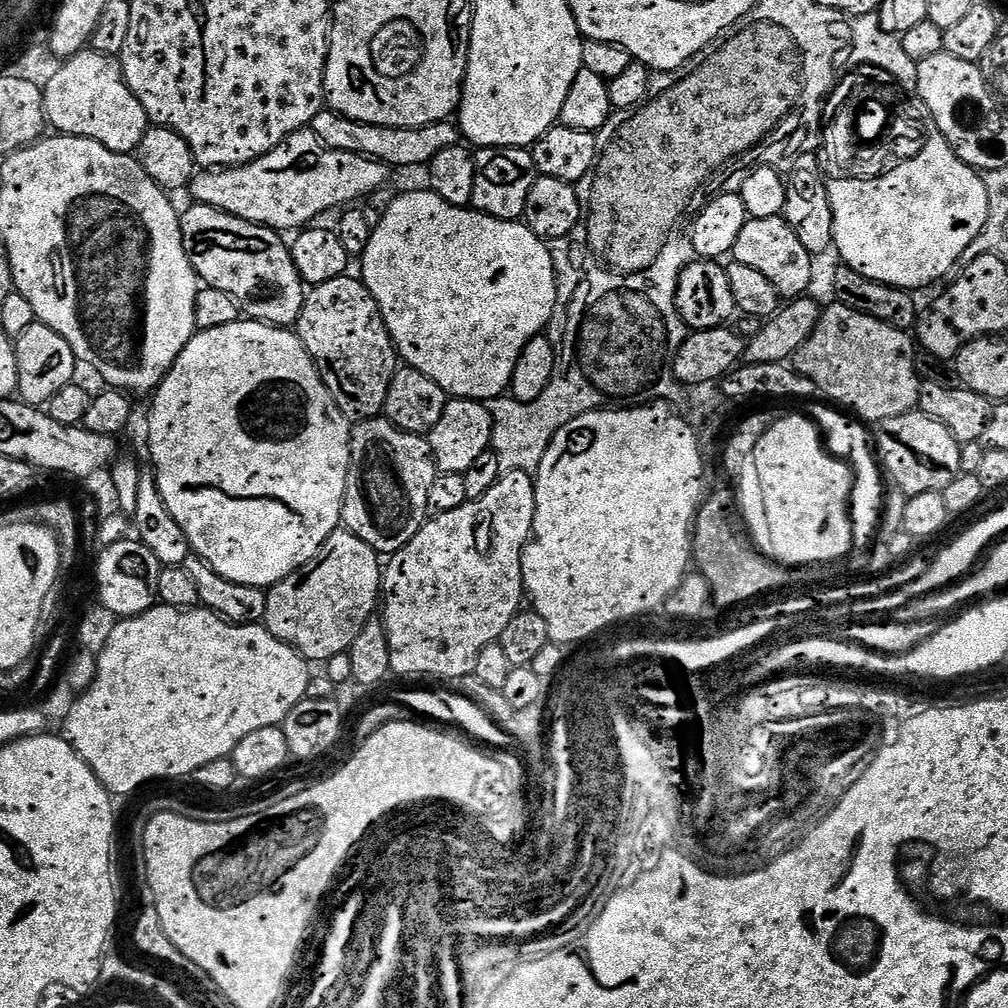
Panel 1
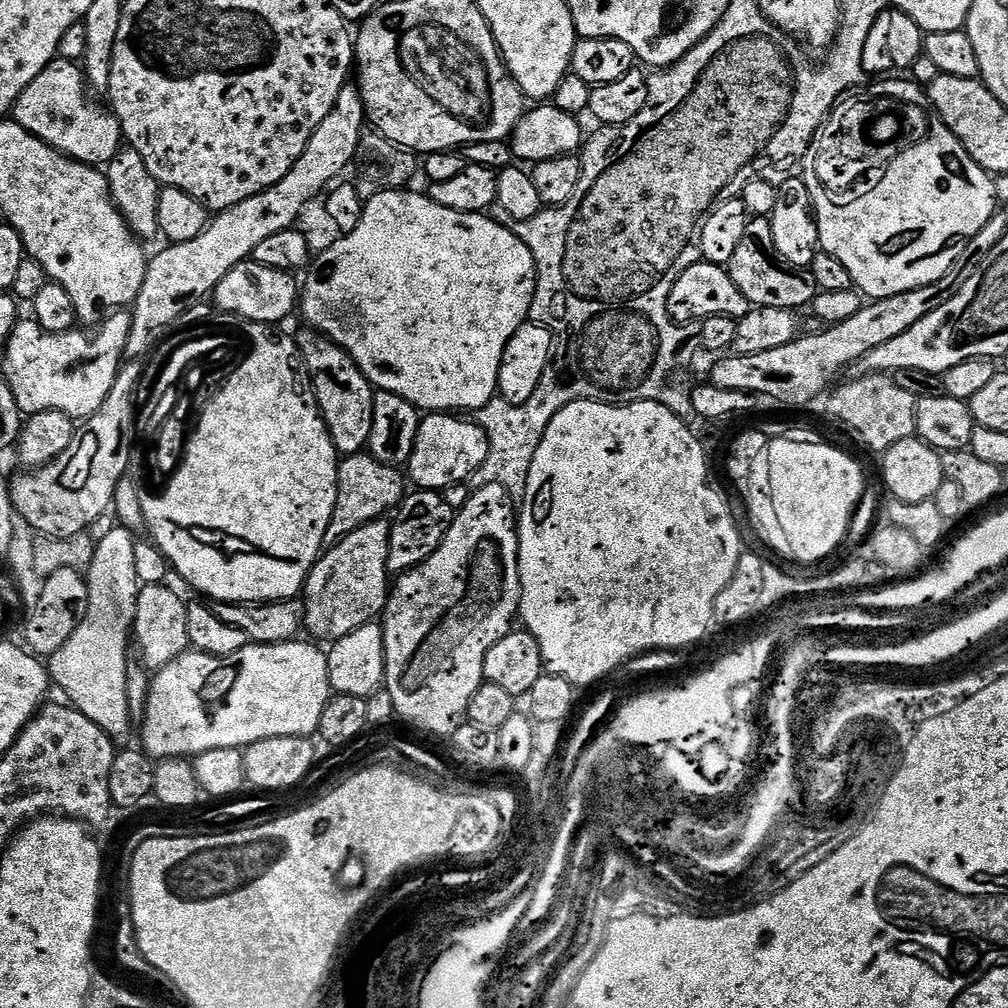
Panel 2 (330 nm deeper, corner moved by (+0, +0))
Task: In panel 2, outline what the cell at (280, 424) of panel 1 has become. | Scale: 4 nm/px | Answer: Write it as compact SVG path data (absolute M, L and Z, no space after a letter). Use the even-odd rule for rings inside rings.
M248 322L243 326L242 344L252 348L248 352L250 358L224 356L226 362L218 362L220 366L236 366L236 370L226 382L224 368L222 374L218 372L216 384L222 382L224 390L208 407L188 458L174 466L174 448L180 448L180 444L172 438L176 444L170 450L162 446L162 456L166 458L164 472L168 474L162 476L158 472L156 476L160 478L154 484L152 478L146 476L144 480L142 476L135 488L139 490L151 543L160 549L175 575L177 572L212 602L270 604L273 600L297 599L303 593L308 571L322 555L324 535L338 498L341 457L320 413L299 343L275 325Z

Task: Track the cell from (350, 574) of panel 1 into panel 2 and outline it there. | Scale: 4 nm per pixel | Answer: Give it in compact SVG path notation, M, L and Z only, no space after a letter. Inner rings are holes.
M384 518L362 524L331 545L308 571L302 603L304 628L310 635L317 636L312 638L325 642L337 640L350 634L350 630L358 630L358 626L373 623L383 613L390 591L389 531L389 521Z

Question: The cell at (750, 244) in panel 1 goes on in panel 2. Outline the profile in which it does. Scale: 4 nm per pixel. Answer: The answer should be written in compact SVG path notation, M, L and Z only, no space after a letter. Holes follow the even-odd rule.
M768 218L749 219L746 234L742 234L742 242L738 242L738 250L734 250L734 258L730 258L726 267L734 278L734 286L738 286L738 290L742 290L742 294L746 294L749 302L757 308L807 309L818 291L812 271L794 266L778 254Z

